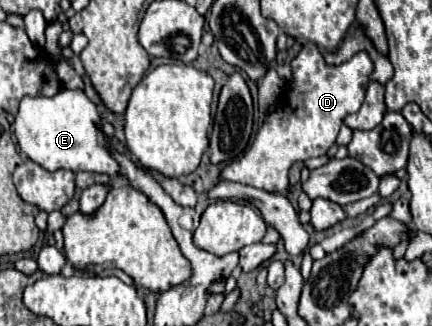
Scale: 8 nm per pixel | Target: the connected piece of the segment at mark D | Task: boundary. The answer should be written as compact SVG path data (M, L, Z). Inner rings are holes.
M304 43L300 53L290 61L290 69L292 89L286 93L284 105L280 99L276 109L268 113L258 129L252 147L240 157L240 161L226 165L220 179L252 185L270 193L284 193L290 167L296 161L326 155L336 141L344 117L360 109L374 63L366 51L360 51L340 65L328 65L314 43Z

